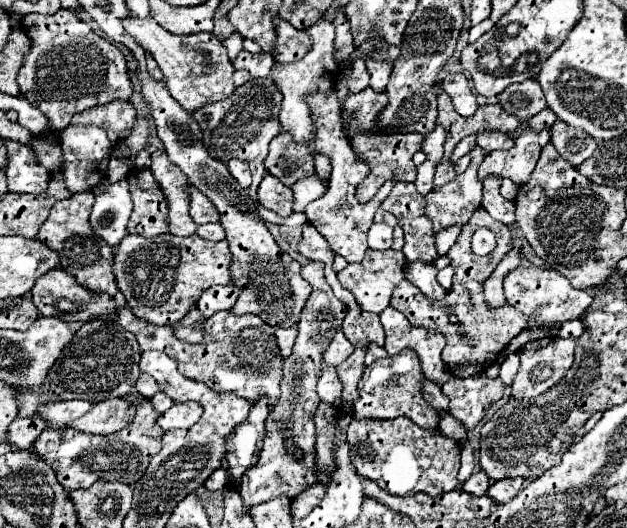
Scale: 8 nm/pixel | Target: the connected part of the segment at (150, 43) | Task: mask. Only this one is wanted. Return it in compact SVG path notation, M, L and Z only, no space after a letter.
M125 17L121 19L125 31L135 37L135 41L153 55L157 65L161 67L165 75L165 83L169 93L187 109L189 113L195 113L201 109L201 105L215 103L221 99L227 99L233 91L233 63L229 61L225 53L223 41L217 39L215 33L195 33L195 35L173 35L165 31L157 21L151 17Z

